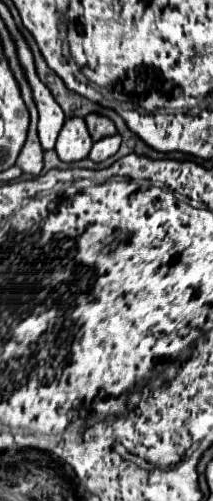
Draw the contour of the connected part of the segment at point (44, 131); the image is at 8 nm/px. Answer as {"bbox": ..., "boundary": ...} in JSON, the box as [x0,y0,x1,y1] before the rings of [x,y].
{"bbox":[29,75,65,149],"boundary":[[[33,75],[29,79],[29,83],[31,83],[33,97],[35,97],[35,103],[37,103],[37,109],[39,109],[39,141],[41,141],[41,147],[53,149],[57,135],[59,135],[59,131],[65,123],[63,109],[55,101],[49,87],[37,75]]]}

